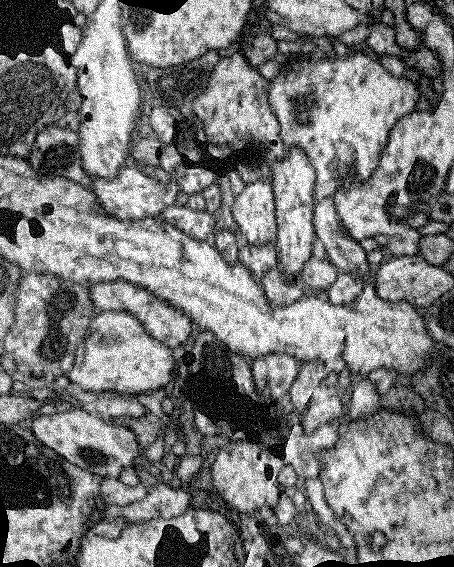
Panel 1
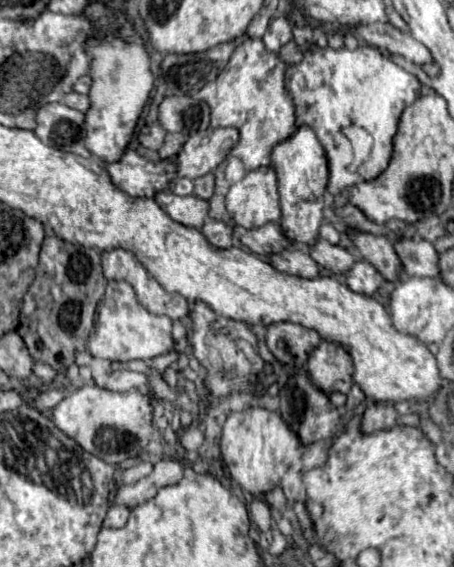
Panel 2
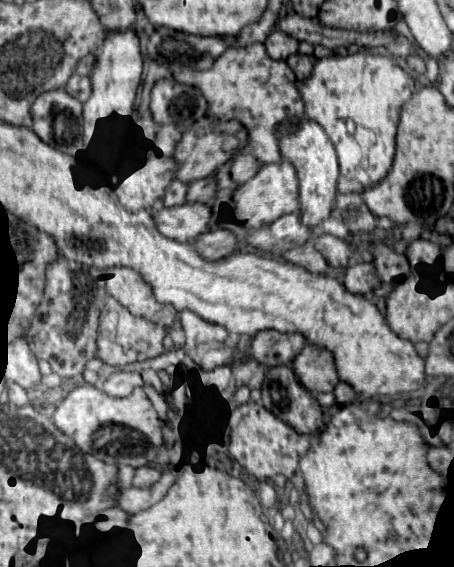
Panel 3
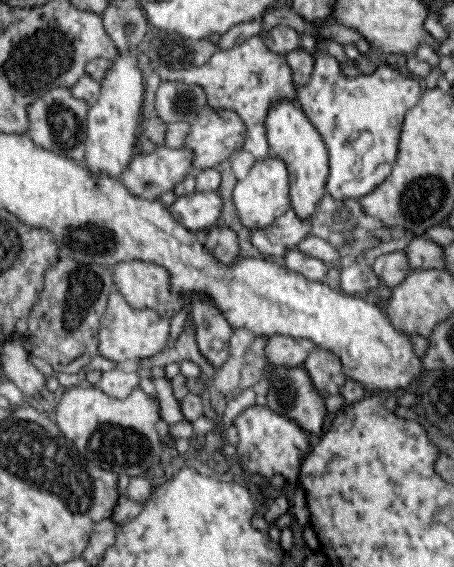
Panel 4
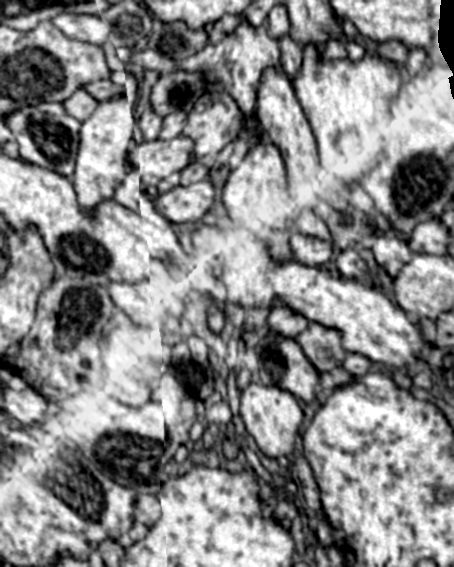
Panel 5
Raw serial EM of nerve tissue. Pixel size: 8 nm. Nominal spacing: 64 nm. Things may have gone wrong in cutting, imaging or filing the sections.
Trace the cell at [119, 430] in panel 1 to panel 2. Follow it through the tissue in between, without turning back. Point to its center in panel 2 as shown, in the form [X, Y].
[115, 427]

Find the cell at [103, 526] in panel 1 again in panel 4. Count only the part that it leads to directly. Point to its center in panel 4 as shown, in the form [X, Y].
[104, 536]

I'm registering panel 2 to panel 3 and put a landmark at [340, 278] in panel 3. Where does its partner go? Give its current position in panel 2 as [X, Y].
[341, 279]

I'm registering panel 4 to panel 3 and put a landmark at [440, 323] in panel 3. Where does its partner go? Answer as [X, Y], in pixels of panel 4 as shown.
[437, 318]

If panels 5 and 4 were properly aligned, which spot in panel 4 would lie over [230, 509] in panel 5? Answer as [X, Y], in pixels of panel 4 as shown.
[217, 520]

